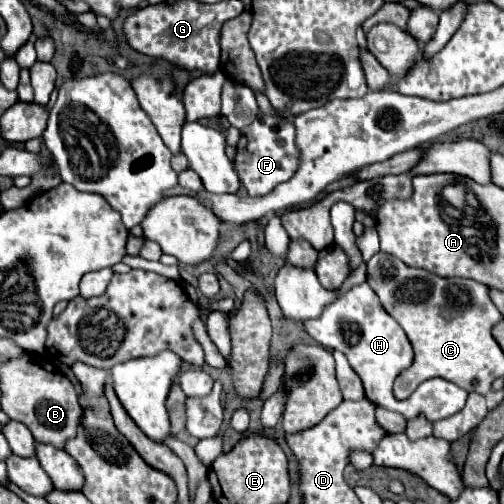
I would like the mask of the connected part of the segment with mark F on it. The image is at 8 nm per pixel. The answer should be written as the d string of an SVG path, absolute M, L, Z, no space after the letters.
M258 114L252 124L244 126L240 130L240 140L236 146L236 158L234 158L234 170L248 190L248 196L266 196L270 194L280 182L286 182L296 172L296 166L300 166L298 158L298 146L296 146L296 130L292 120L282 120L272 114Z

